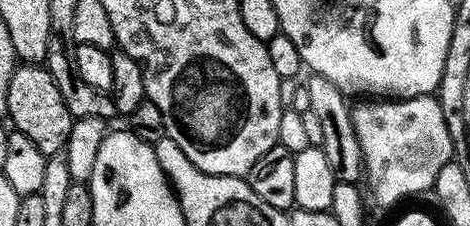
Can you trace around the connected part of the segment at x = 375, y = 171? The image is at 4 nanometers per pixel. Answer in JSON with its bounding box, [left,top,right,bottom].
[352,94,454,206]

